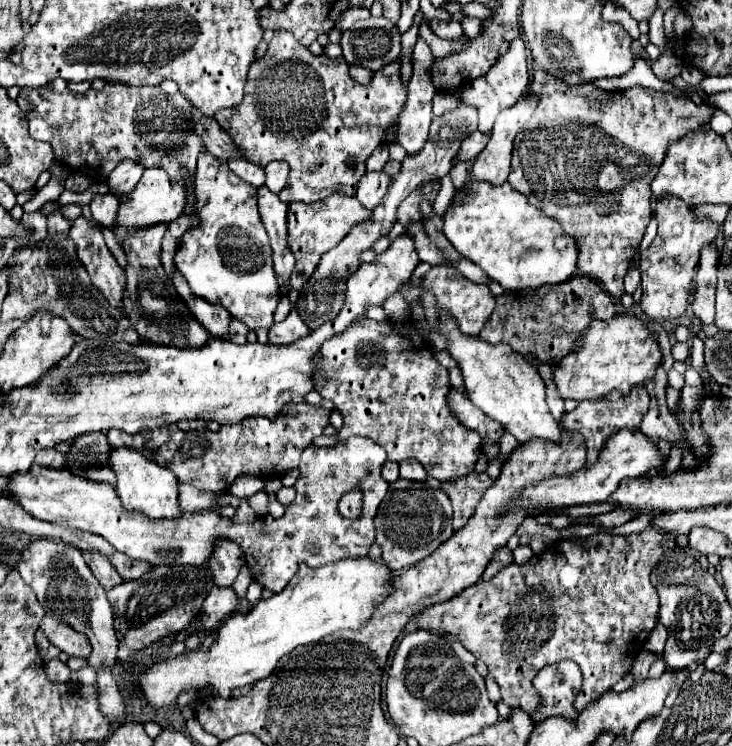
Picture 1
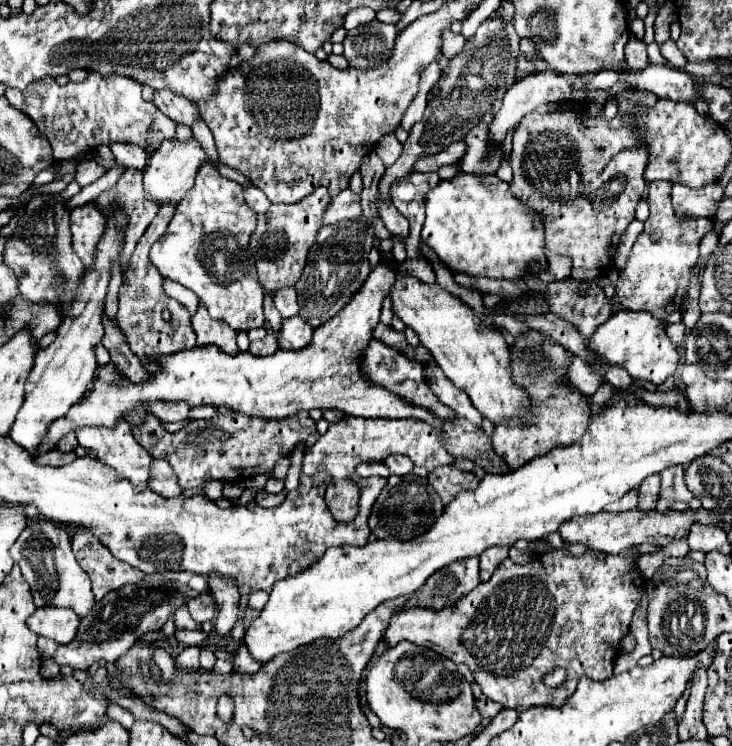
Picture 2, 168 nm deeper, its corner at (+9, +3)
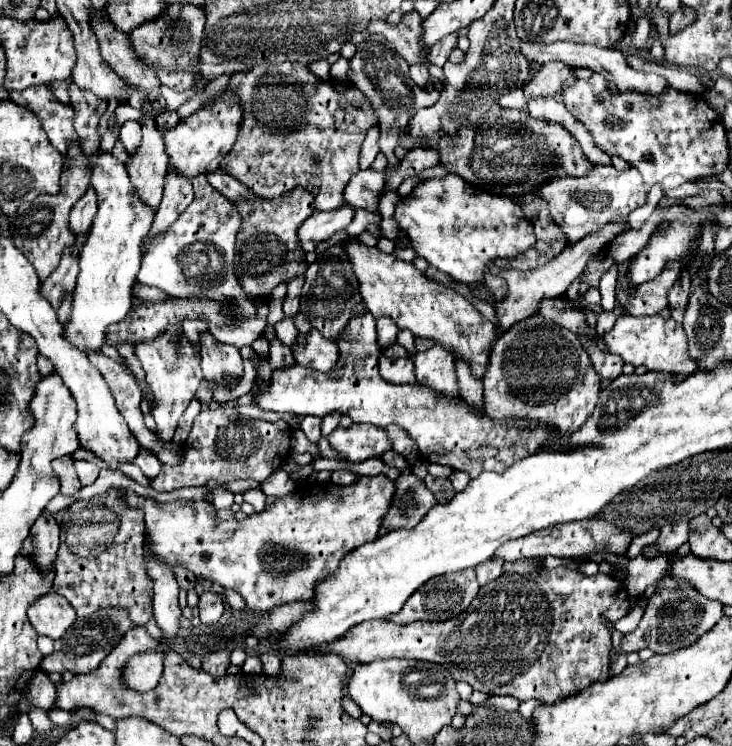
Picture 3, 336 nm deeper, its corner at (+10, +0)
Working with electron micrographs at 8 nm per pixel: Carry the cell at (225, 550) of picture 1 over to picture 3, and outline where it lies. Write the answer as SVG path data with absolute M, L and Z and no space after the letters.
M221 649L221 651L213 651L209 655L201 655L201 663L203 663L203 671L213 675L215 679L223 677L227 673L229 667L229 649Z

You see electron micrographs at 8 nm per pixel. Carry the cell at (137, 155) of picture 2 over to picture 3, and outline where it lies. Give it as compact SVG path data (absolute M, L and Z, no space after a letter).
M127 121L121 125L121 141L127 149L127 153L133 153L137 149L137 143L141 143L141 127L137 121Z

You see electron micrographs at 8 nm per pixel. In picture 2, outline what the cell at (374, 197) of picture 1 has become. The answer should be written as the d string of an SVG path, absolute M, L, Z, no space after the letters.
M350 186L346 190L342 190L336 198L332 198L330 208L326 210L324 216L324 224L330 222L340 222L340 220L354 220L362 214L362 198L360 194L356 194Z

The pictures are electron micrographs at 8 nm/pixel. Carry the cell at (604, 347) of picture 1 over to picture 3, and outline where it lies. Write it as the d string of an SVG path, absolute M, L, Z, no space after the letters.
M619 315L613 329L605 333L605 345L609 347L611 353L621 355L625 363L631 363L635 367L645 365L649 371L673 373L675 379L685 379L685 375L693 375L699 369L697 361L689 357L687 335L683 327L673 319L663 319L661 315L649 317Z

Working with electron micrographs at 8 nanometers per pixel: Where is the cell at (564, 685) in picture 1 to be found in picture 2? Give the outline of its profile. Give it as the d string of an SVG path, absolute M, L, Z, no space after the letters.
M554 668L552 672L548 672L548 674L544 676L542 682L544 682L548 688L558 688L558 686L564 684L564 680L566 680L566 670L564 670L564 668Z

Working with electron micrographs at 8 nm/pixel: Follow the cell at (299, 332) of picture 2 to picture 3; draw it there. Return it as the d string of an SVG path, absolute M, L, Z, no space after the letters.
M313 329L313 331L307 335L307 345L305 345L305 347L293 345L293 355L295 355L295 361L297 361L299 365L327 373L327 371L331 371L331 369L337 365L339 347L337 347L335 341L323 339L323 337L317 335L317 331Z

